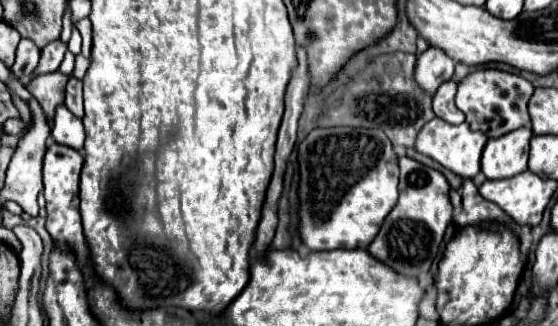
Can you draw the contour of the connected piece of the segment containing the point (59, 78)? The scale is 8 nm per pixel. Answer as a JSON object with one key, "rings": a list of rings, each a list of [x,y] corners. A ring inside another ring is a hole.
{"rings":[[[55,70],[55,72],[49,72],[49,74],[41,74],[39,78],[33,78],[27,84],[27,90],[39,100],[39,104],[43,106],[43,110],[45,110],[49,120],[55,114],[55,106],[59,102],[63,102],[65,84],[67,84],[67,74],[63,74],[61,70]]]}

